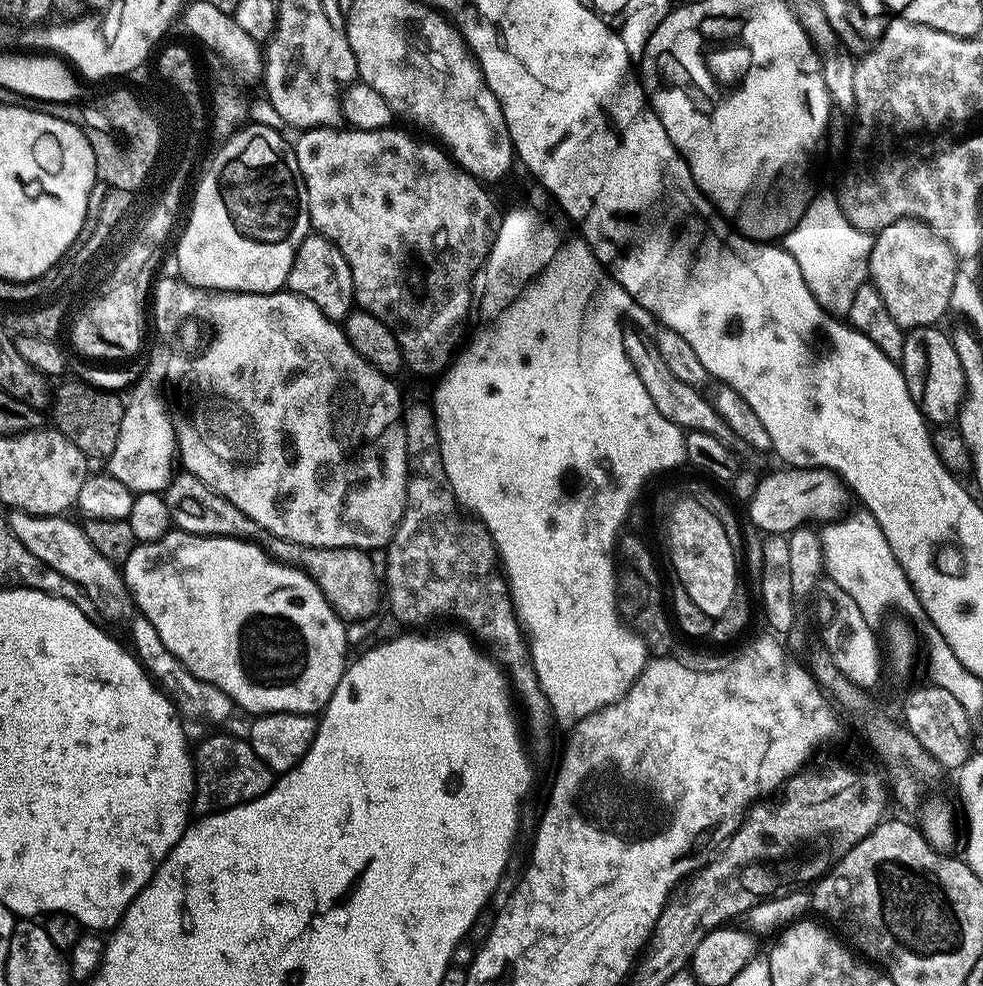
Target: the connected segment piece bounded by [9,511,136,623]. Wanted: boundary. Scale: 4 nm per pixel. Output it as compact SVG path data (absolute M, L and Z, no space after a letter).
M13 511L9 515L9 524L12 533L18 538L30 554L34 554L40 561L46 563L51 569L56 570L63 577L79 584L87 597L94 602L97 615L110 622L127 623L136 612L136 604L130 587L124 580L123 573L115 563L107 560L94 546L90 534L86 534L78 525L68 520L66 516L32 516L25 512Z

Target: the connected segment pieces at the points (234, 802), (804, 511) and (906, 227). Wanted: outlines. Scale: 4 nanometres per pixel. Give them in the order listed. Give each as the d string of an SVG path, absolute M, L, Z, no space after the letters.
M208 736L200 745L194 748L194 767L196 769L196 794L194 808L197 813L211 814L213 812L225 812L227 808L233 808L239 804L245 804L251 800L257 800L262 794L266 794L274 783L274 773L267 768L254 754L254 750L248 745L247 739L236 736Z
M789 467L788 472L772 472L769 476L761 475L757 482L756 494L747 501L748 516L756 528L761 528L764 534L787 534L798 527L805 525L812 518L830 522L834 520L844 509L844 503L850 500L848 485L836 475L829 472L827 468L793 468Z
M909 218L890 222L890 226L875 233L868 263L868 280L875 285L878 294L882 294L882 302L886 302L890 318L894 318L900 328L930 328L939 325L944 315L949 315L957 263L954 249L929 224Z

